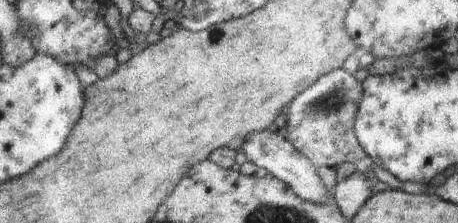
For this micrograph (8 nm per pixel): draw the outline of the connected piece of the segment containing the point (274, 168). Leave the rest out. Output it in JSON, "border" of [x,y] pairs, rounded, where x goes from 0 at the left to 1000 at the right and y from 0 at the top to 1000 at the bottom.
{"border":[[[572,578],[563,596],[550,596],[537,628],[528,673],[561,753],[576,753],[585,780],[627,821],[646,852],[646,870],[666,901],[683,910],[710,910],[716,888],[716,843],[699,812],[690,771],[688,731],[659,691],[644,655],[638,655],[633,628],[620,614],[616,587],[596,592],[587,578]]]}

